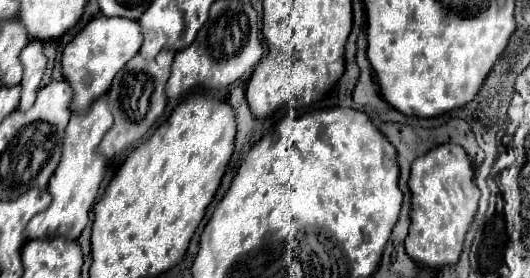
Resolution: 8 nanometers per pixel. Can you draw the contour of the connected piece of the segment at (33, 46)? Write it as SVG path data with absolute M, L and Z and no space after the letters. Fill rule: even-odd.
M31 40L19 54L19 60L23 64L23 80L21 80L21 104L19 110L27 110L31 108L31 104L35 102L37 90L41 86L41 78L45 72L45 64L47 58L43 54L43 42L39 40Z

